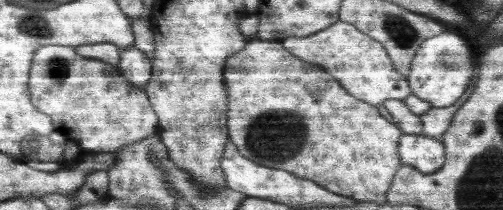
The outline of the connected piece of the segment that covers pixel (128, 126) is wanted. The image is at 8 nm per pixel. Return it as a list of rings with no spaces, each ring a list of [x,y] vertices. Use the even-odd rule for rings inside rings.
[[[48,44],[34,52],[28,76],[30,100],[44,114],[51,118],[53,130],[63,134],[67,140],[74,141],[80,149],[95,153],[110,153],[124,148],[126,145],[142,141],[158,129],[158,115],[151,106],[150,98],[145,90],[133,88],[132,82],[122,76],[118,66],[110,66],[106,62],[90,58],[82,58],[76,54],[73,46]]]

